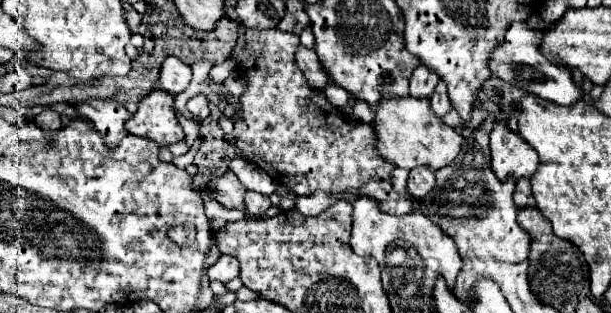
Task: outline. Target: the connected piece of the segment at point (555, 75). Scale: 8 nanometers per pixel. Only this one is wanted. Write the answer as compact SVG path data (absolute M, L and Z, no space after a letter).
M513 23L505 31L505 43L493 51L493 57L491 57L493 75L507 83L519 85L521 89L529 89L533 95L537 95L545 101L551 101L551 103L573 105L575 101L581 101L583 89L579 85L575 85L569 69L563 69L563 65L559 65L559 61L551 61L549 57L541 55L541 51L539 51L541 41L543 41L541 31L531 29L527 23Z

